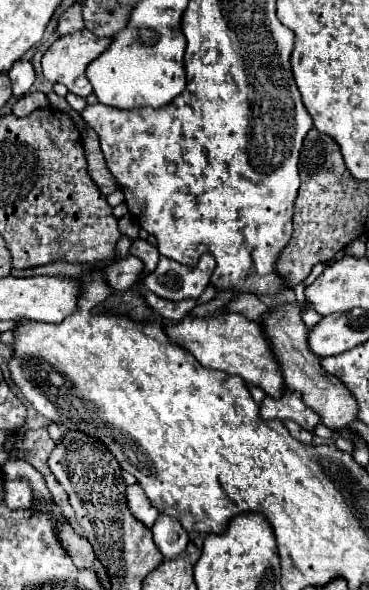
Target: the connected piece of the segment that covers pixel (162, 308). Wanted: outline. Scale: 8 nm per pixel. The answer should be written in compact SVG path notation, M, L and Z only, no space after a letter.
M145 291L145 301L147 305L161 317L165 319L181 319L181 315L187 315L195 305L197 305L197 299L183 299L183 301L165 301L161 299L159 295L153 295L151 291Z

